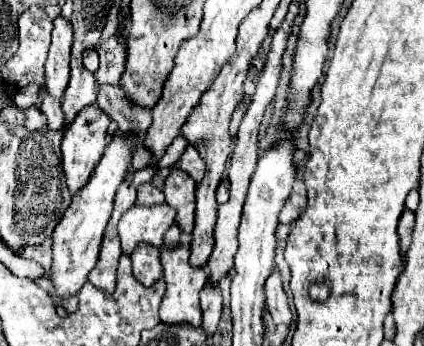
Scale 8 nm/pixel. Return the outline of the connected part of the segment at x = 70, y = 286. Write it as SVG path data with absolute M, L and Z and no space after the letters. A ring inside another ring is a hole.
M124 135L112 137L96 167L96 175L92 175L88 187L84 187L80 195L72 197L68 211L64 213L62 221L56 225L56 231L52 233L52 269L48 279L52 281L54 295L58 299L68 299L72 295L78 295L84 283L88 281L88 273L94 269L98 261L102 233L108 223L108 215L112 213L112 201L116 189L124 181L124 175L128 173L130 167L132 167L132 143L128 143Z

